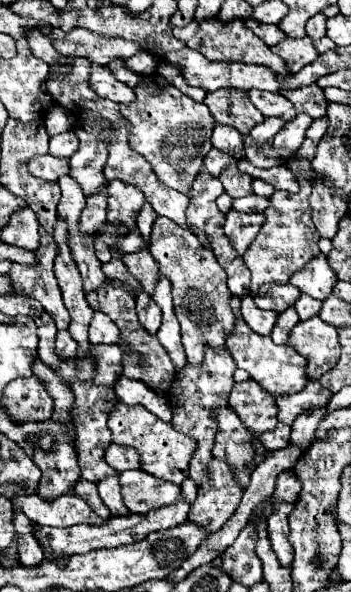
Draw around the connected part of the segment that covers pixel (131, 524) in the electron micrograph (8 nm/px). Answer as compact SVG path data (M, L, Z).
M183 499L177 505L169 505L165 509L153 509L153 513L147 515L129 515L129 517L111 517L107 523L99 525L73 525L65 529L55 529L55 527L39 527L33 529L33 535L43 547L51 547L55 555L79 555L79 553L89 553L93 549L111 549L117 545L129 545L133 541L143 541L149 533L169 529L175 525L181 525L187 521L189 513L189 503Z

